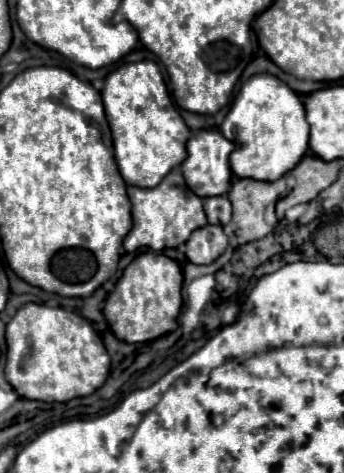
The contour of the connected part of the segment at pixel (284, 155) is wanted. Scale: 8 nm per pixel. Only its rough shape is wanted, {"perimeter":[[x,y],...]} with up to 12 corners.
{"perimeter":[[241,86],[221,124],[233,174],[267,182],[309,146],[297,92]]}

